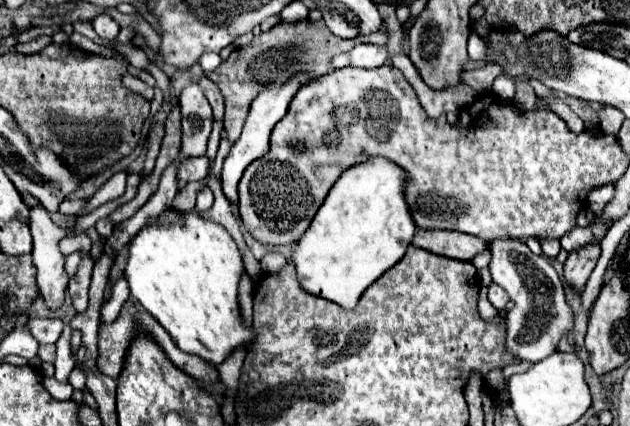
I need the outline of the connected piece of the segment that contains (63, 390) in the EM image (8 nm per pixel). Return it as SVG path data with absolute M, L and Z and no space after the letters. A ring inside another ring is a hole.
M44 378L44 386L56 400L68 400L74 392L74 388L68 382L64 384L64 382L58 382L56 378Z

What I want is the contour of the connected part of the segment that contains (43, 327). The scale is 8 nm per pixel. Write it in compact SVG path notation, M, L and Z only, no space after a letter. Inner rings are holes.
M52 318L52 320L30 320L30 330L32 330L32 334L36 336L36 340L40 342L40 344L54 344L58 338L60 338L60 332L64 330L64 322L60 322L60 320L56 320L56 318Z

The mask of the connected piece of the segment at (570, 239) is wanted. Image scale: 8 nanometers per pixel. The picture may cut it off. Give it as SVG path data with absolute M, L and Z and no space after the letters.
M596 224L588 226L588 228L574 228L574 230L570 230L568 234L562 236L560 244L566 252L572 252L576 248L586 246L588 242L594 242L594 240L600 242L606 236L606 232L608 232L606 226L596 226Z

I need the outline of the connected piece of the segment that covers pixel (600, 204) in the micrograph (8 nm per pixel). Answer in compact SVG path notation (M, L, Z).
M612 184L594 188L592 194L588 194L588 206L590 206L590 210L594 214L598 214L600 210L604 210L604 206L612 200L612 194L614 194L614 186Z

